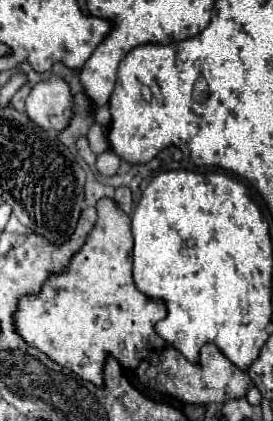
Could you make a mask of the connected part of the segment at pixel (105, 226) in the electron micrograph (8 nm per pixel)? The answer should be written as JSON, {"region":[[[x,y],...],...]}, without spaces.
{"region":[[[102,198],[96,204],[98,220],[94,230],[88,234],[84,248],[72,258],[70,270],[64,274],[52,274],[44,284],[38,296],[28,296],[22,300],[16,312],[16,326],[20,336],[34,348],[48,354],[56,364],[68,366],[80,378],[102,384],[102,364],[104,356],[112,354],[124,368],[132,368],[138,380],[144,384],[160,384],[160,392],[166,392],[178,398],[184,404],[208,404],[208,402],[228,402],[246,394],[250,386],[248,374],[236,368],[224,354],[214,346],[206,344],[200,352],[200,362],[188,362],[180,352],[168,346],[154,330],[156,322],[166,316],[166,306],[160,300],[152,300],[142,294],[132,280],[132,234],[130,234],[130,216],[124,214],[114,200]]]}

